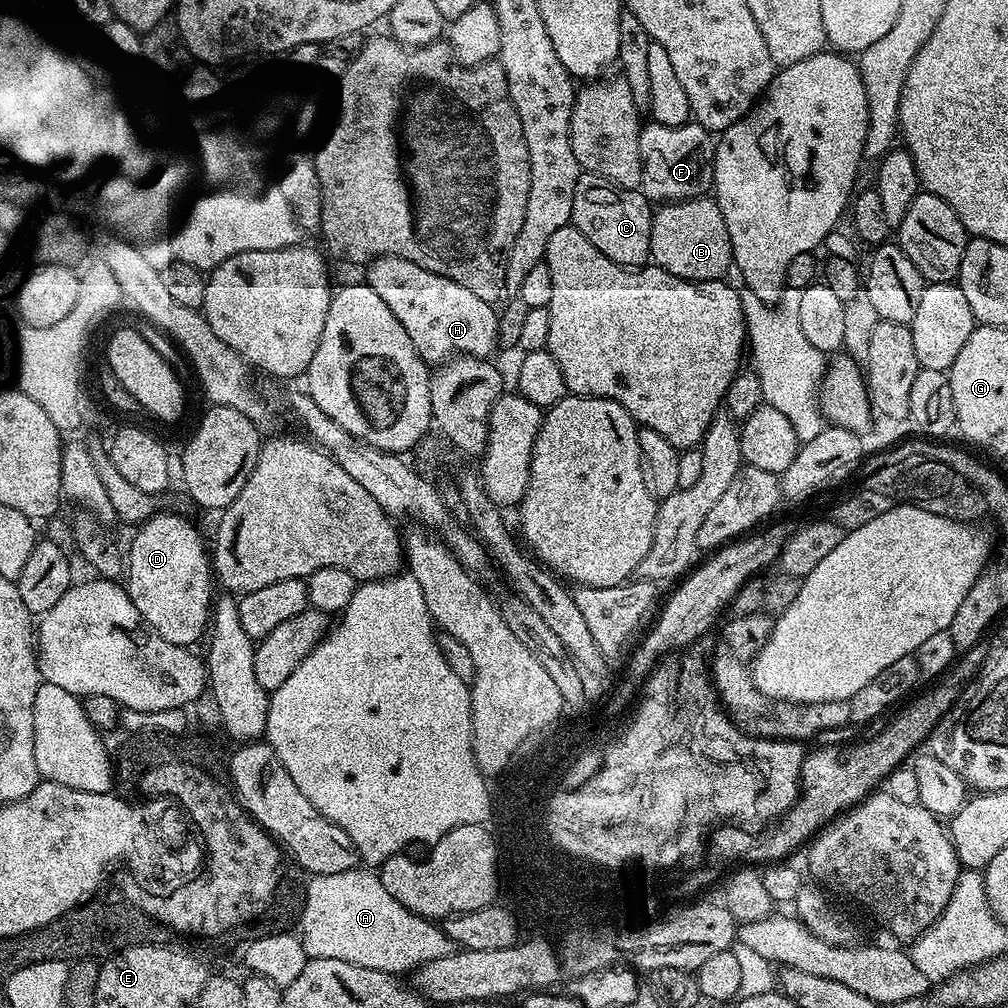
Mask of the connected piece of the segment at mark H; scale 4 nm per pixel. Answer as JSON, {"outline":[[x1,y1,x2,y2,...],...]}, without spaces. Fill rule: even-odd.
{"outline":[[381,256,373,261,367,265,366,283,390,306,390,314,402,322,425,364,439,366,458,356,493,355,491,352,500,344,500,317,493,305,482,302,466,286,458,286,458,282,450,282,450,278,442,278,406,258]]}

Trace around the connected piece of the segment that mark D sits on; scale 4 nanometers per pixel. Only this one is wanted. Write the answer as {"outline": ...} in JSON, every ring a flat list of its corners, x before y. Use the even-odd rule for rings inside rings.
{"outline":[[157,514,151,520,145,521,137,532,140,533,133,538,128,556,126,552,126,591,129,598,134,602,134,606,138,606,138,614,142,614,144,621,163,640,171,644,195,645,195,640,204,631,204,635,209,631,210,617,214,612,214,569,210,563,209,549,206,544,204,548,204,540,199,532,180,516]]}

